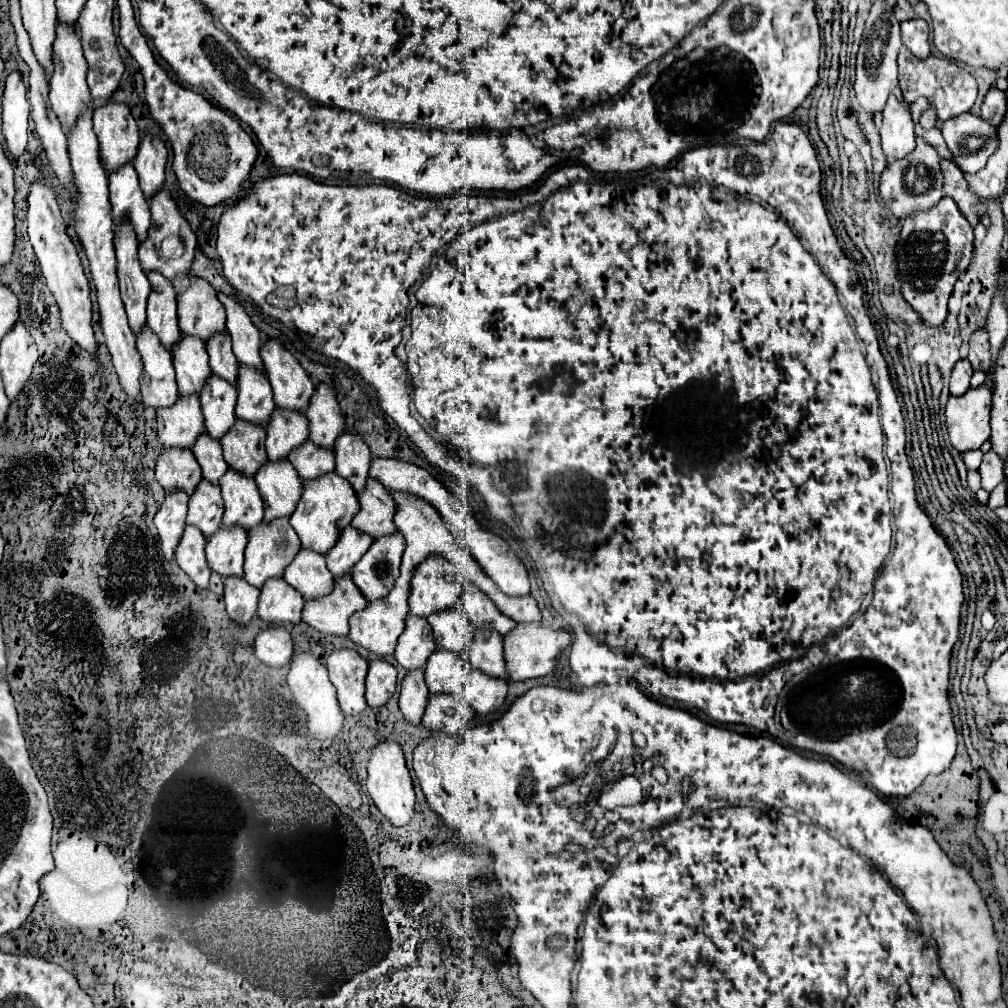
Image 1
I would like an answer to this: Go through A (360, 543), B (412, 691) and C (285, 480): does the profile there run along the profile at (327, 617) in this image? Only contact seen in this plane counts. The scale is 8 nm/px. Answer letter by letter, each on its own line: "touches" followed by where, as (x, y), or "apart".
A: touches (342, 576)
B: apart
C: apart

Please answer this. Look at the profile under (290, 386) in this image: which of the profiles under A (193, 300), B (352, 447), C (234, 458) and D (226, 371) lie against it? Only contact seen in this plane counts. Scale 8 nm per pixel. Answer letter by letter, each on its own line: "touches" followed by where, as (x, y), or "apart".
A: apart
B: apart
C: apart
D: apart

